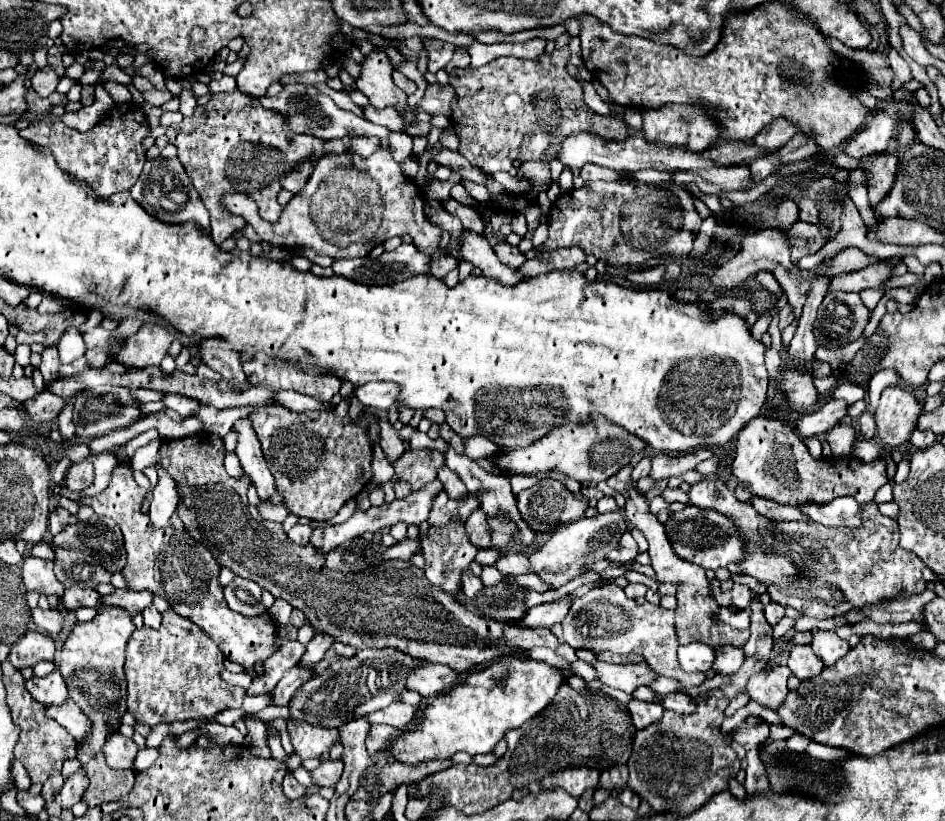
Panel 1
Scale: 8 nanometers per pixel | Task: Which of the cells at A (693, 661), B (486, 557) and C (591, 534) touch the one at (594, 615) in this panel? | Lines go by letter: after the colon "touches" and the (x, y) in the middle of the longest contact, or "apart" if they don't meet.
A: touches (681, 667)
B: apart
C: apart

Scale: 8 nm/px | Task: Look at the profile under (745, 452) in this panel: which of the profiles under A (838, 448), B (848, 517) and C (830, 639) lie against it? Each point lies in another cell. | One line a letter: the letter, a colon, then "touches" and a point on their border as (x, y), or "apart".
A: touches (842, 456)
B: touches (832, 500)
C: apart

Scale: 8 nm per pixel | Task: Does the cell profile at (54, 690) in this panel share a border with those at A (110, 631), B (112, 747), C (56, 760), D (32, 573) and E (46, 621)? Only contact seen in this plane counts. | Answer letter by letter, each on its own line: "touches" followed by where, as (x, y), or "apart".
A: touches (65, 682)
B: apart
C: touches (32, 696)
D: apart
E: apart

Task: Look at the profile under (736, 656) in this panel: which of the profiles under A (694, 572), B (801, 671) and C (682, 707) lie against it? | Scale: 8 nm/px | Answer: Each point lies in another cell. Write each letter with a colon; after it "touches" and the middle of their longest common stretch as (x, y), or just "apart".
A: touches (730, 645)
B: apart
C: apart

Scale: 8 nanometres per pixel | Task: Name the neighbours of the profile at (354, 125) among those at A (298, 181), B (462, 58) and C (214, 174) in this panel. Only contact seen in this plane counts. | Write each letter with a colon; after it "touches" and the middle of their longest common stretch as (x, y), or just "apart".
A: apart
B: apart
C: touches (288, 123)

